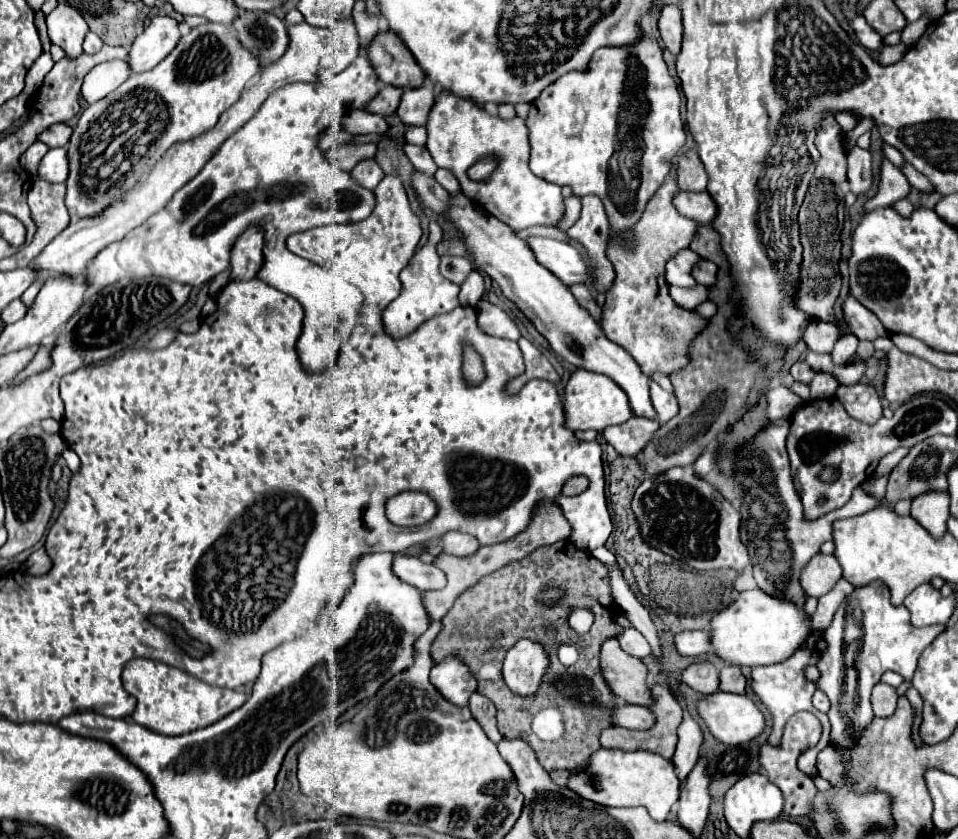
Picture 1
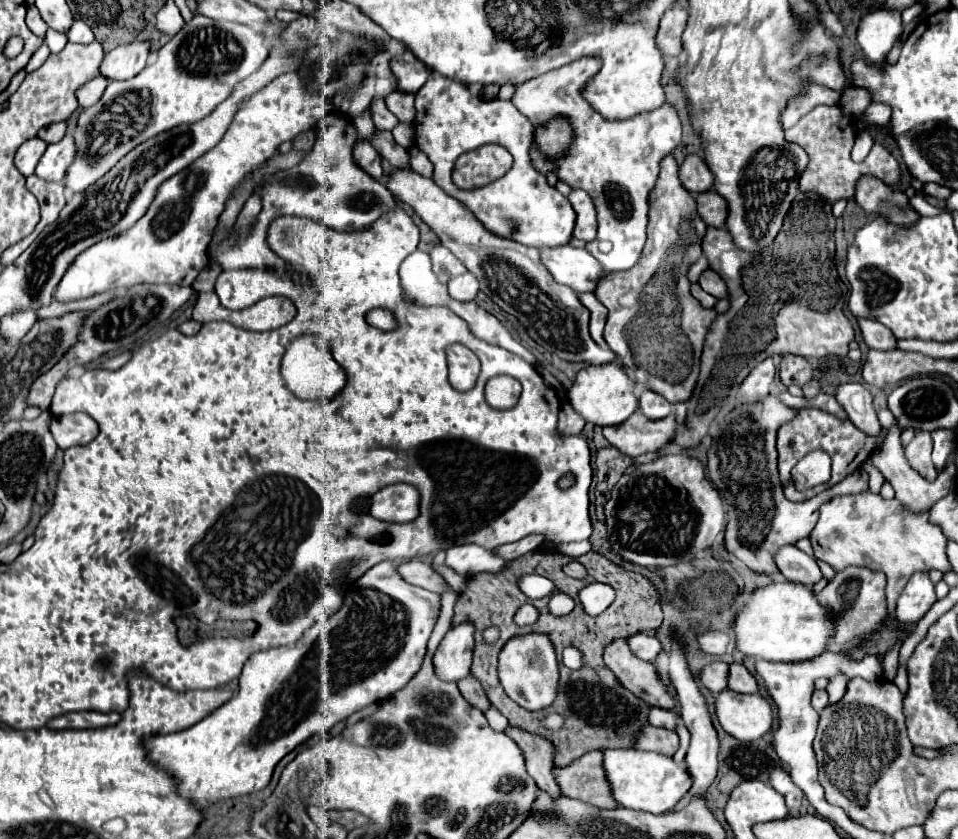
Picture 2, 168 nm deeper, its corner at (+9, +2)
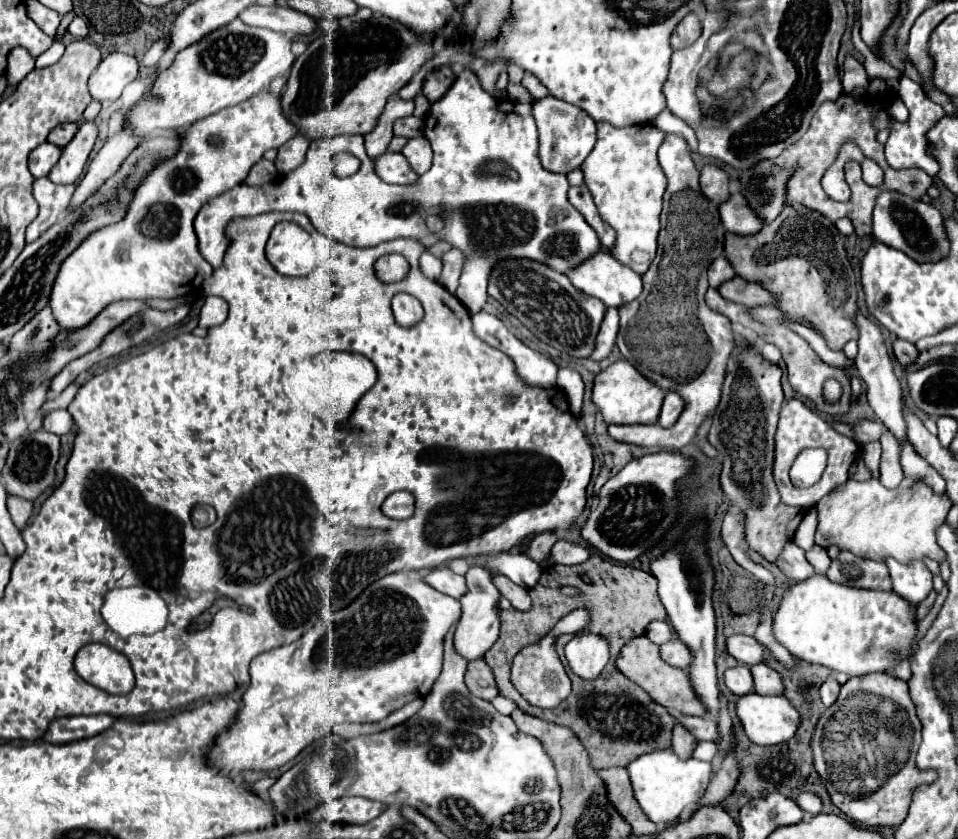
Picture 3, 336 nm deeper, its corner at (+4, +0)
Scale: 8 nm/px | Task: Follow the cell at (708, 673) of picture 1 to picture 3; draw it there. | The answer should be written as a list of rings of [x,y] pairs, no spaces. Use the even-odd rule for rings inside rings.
[[[738,666],[738,668],[730,668],[724,674],[724,684],[730,692],[744,696],[748,692],[754,692],[754,682],[752,682],[752,672],[748,666]]]

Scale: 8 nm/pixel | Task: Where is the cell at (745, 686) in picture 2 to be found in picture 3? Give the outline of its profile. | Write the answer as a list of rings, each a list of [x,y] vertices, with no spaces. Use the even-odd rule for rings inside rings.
[[[760,664],[760,666],[752,666],[752,676],[754,676],[754,692],[756,694],[784,694],[784,684],[782,684],[782,676],[768,668],[766,664]]]

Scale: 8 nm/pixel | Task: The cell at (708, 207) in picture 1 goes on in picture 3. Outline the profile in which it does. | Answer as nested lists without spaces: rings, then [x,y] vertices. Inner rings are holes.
[[[734,192],[728,202],[718,206],[720,220],[724,222],[724,228],[732,234],[756,234],[762,230],[764,220],[748,206],[748,200],[742,192]]]

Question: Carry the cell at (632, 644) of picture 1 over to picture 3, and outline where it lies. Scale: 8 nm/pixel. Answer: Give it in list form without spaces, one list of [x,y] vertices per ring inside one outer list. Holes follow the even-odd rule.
[[[674,638],[672,642],[660,646],[660,652],[662,652],[662,658],[666,662],[672,662],[672,666],[680,666],[680,668],[686,670],[692,664],[690,648],[682,640],[678,640],[678,638]]]

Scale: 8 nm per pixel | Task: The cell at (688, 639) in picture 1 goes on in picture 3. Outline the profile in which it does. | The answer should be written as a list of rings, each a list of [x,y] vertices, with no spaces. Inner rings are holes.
[[[730,636],[726,640],[728,654],[732,654],[738,662],[754,666],[764,662],[764,646],[752,636]]]

